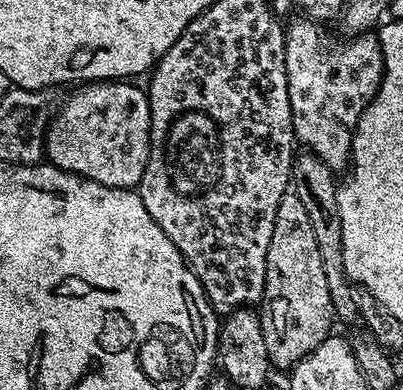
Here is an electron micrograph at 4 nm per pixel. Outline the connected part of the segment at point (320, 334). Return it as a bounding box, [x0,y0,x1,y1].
[258,190,334,370]

